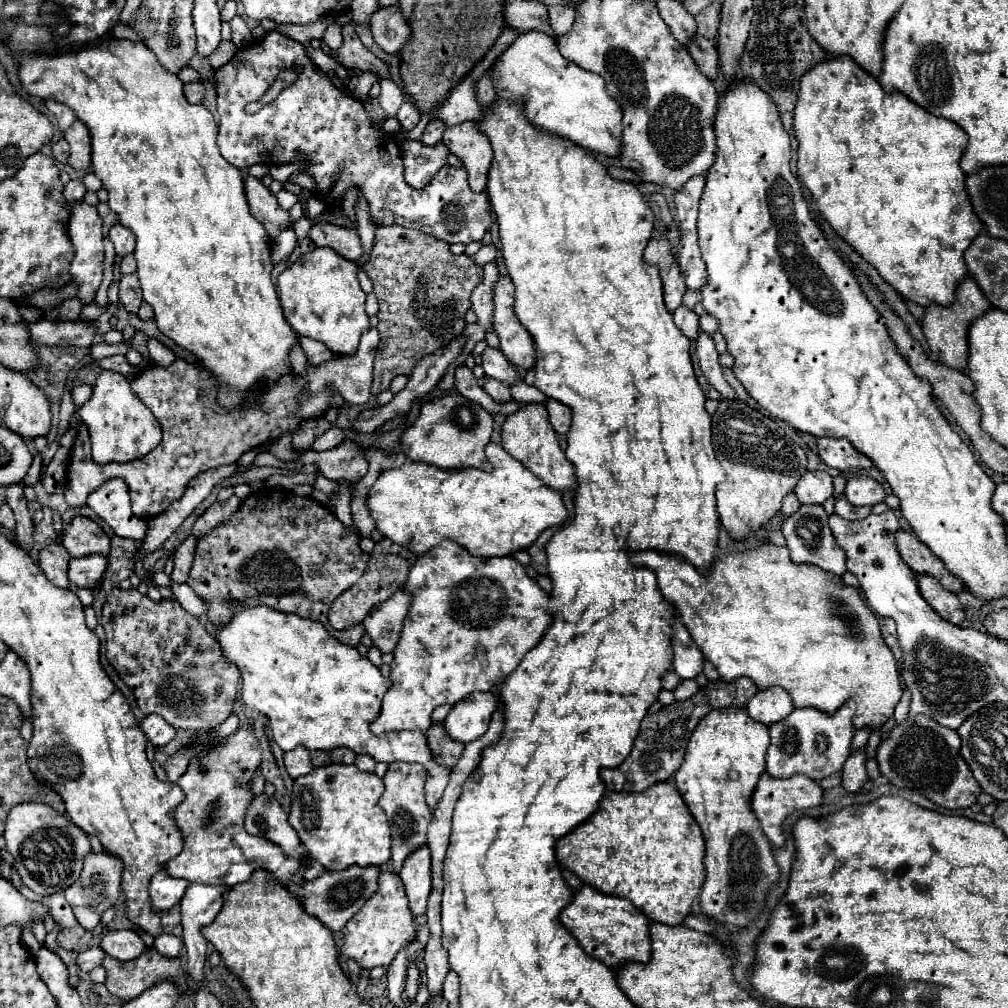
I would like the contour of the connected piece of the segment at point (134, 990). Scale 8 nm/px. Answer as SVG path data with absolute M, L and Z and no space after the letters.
M145 948L145 950L149 950L149 952L143 952L139 958L129 960L129 962L121 962L121 960L111 958L111 956L105 956L105 958L103 958L103 964L101 964L101 966L107 970L107 980L105 980L107 990L109 990L113 996L117 996L117 998L121 998L123 1002L127 1002L127 1000L137 998L141 992L145 992L147 988L155 986L157 982L169 980L169 982L177 984L177 988L179 988L181 994L187 994L189 988L187 988L185 974L183 974L183 970L181 970L179 958L165 958L165 956L161 956L159 952L155 952L155 948Z

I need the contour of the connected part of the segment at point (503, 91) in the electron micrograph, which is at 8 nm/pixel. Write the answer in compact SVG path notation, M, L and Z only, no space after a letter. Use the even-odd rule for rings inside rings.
M525 32L495 60L491 70L495 92L503 98L525 96L525 114L541 130L557 132L585 150L619 158L621 156L621 106L605 90L605 80L577 64L569 64L557 50L551 36L543 32Z

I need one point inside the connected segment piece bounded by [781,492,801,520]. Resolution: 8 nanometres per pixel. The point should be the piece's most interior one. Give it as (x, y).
(790, 504)

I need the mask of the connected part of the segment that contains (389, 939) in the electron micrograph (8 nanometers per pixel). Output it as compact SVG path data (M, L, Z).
M381 870L379 874L379 888L377 892L365 902L365 906L347 922L343 928L345 944L343 944L343 958L353 958L361 968L387 968L395 954L407 946L415 936L413 914L407 904L407 894L403 888L401 878L391 870Z

